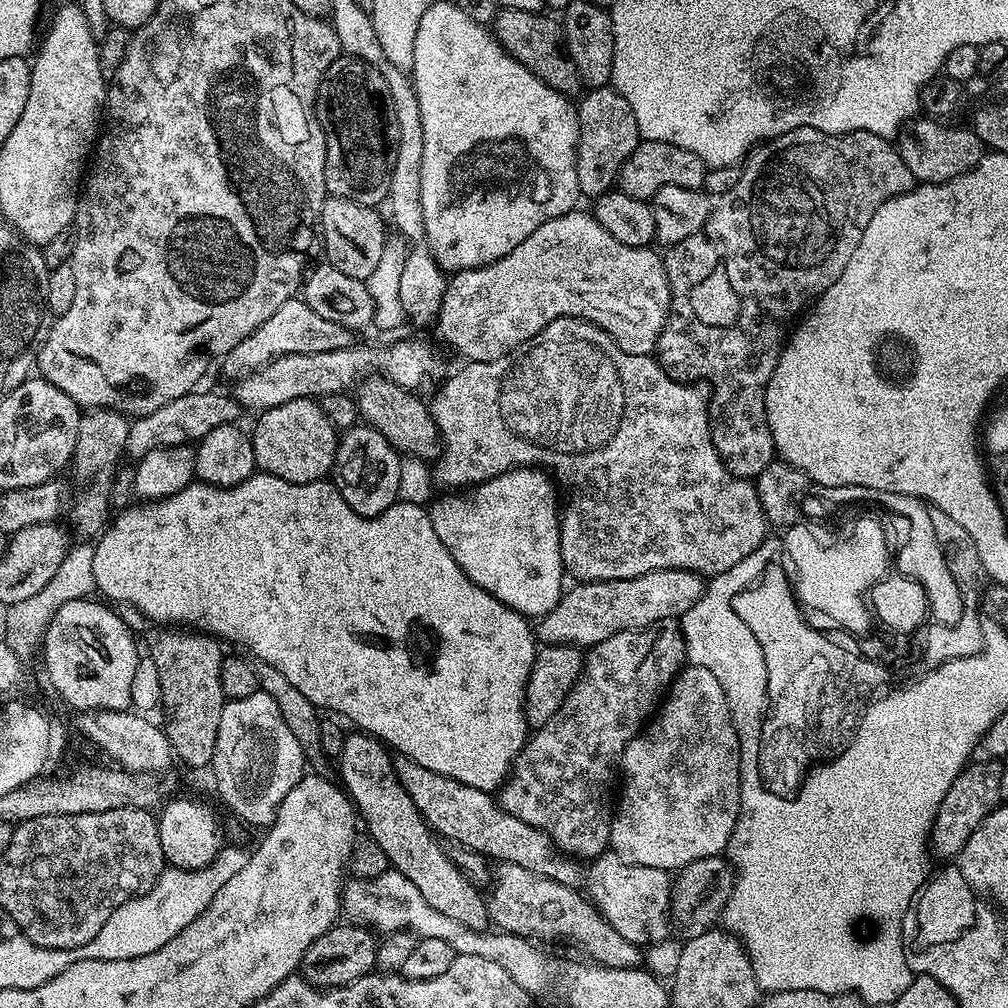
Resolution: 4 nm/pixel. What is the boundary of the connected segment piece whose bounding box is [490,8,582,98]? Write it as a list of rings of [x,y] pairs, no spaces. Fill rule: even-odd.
[[[500,8],[490,28],[497,42],[518,62],[522,62],[522,66],[526,66],[554,90],[563,92],[569,98],[575,97],[581,91],[582,81],[574,62],[568,56],[567,48],[564,47],[564,29],[557,21],[555,24],[550,17],[544,15]]]

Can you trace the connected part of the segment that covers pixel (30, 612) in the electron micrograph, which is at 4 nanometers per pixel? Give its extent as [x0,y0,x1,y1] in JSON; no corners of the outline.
[4,542,97,656]

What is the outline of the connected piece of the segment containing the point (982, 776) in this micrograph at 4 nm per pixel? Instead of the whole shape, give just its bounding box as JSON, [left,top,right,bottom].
[930,760,1005,858]

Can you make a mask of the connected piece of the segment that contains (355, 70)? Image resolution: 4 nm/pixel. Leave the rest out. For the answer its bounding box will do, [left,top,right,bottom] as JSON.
[316,54,398,206]

